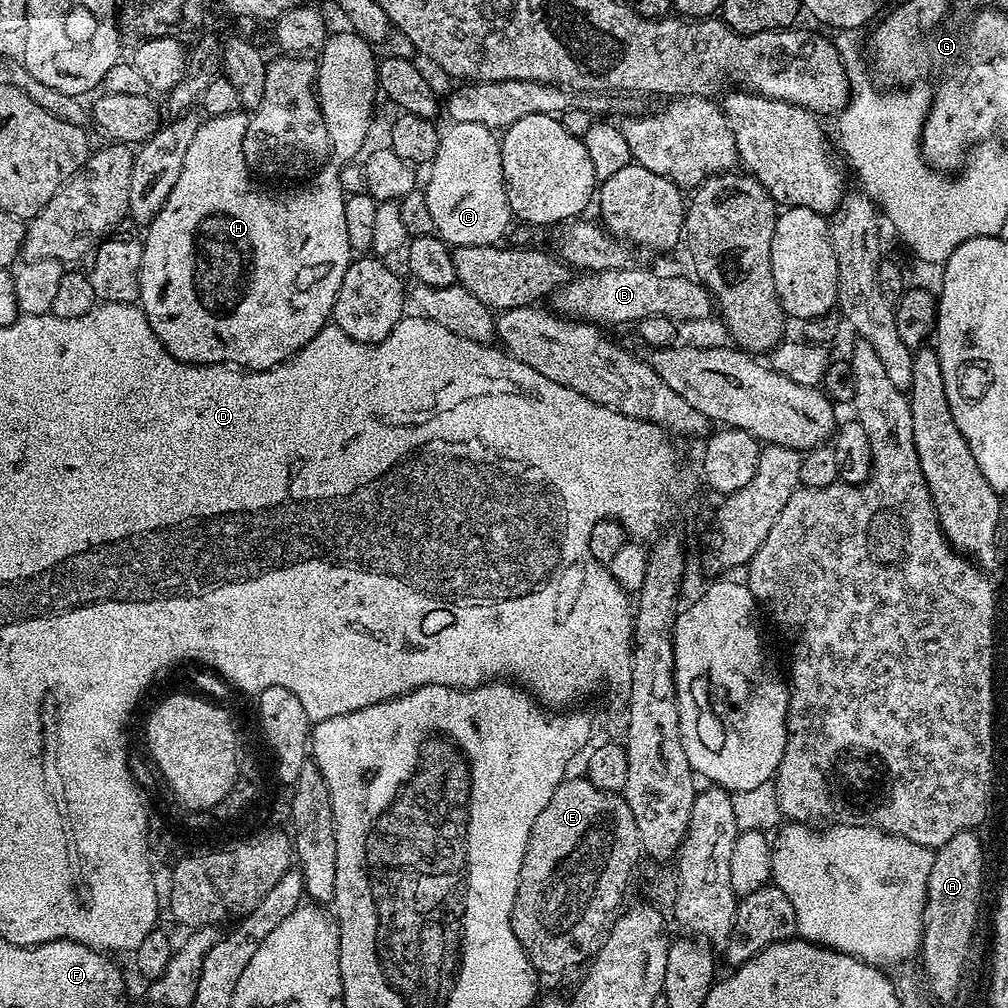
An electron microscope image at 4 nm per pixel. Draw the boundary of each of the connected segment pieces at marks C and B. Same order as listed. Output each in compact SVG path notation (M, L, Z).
M458 123L448 128L440 137L438 154L431 162L428 184L424 186L427 206L435 222L434 230L447 245L456 248L462 245L497 243L512 219L504 184L499 137L493 129L481 123Z
M629 266L618 270L573 275L568 283L558 289L560 301L554 308L555 315L571 322L587 322L597 326L605 326L604 324L629 324L632 326L647 316L669 316L674 321L683 322L683 320L704 320L711 312L713 315L712 295L704 289L699 280L695 278L687 280L684 276L660 277L658 273L651 272L648 268L636 267Z

